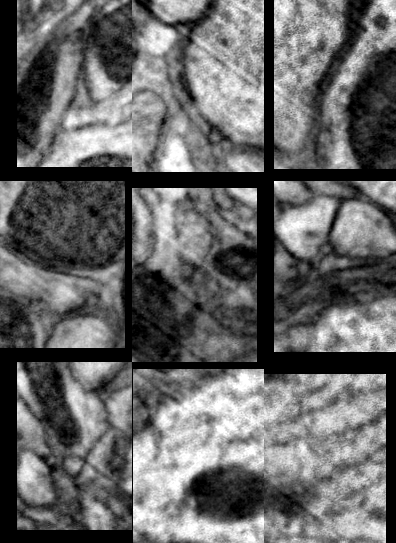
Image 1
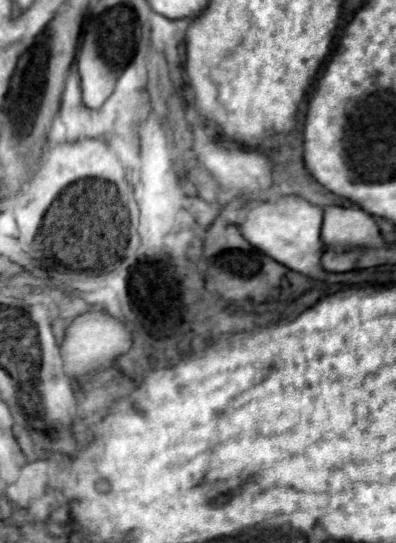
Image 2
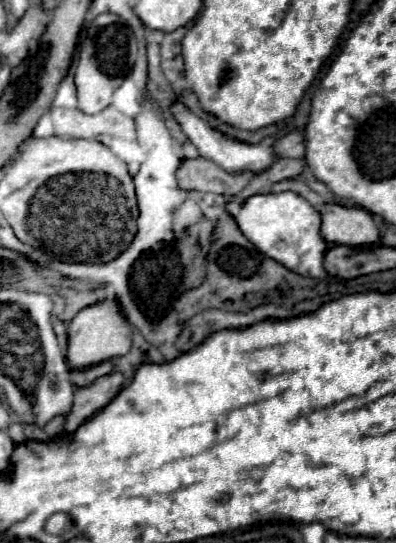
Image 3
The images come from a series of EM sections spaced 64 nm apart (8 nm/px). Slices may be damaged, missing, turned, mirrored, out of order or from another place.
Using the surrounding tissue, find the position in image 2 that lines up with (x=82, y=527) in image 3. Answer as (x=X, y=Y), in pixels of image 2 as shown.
(x=82, y=522)

